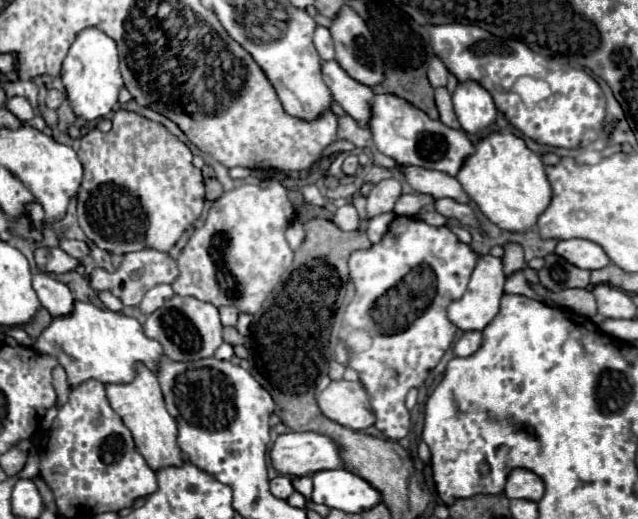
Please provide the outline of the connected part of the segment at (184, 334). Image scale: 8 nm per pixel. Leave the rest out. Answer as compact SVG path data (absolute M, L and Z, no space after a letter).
M173 296L171 300L167 300L165 306L161 306L159 310L147 316L147 322L143 328L149 338L161 342L165 356L177 362L209 358L223 344L223 326L221 326L217 308L213 304L201 302L191 296L187 298Z

